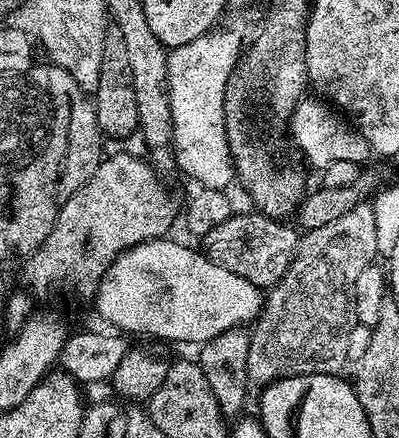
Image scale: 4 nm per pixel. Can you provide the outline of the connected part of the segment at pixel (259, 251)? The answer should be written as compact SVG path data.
M259 211L251 212L233 212L226 223L214 227L202 239L202 252L214 263L226 267L226 271L234 271L234 275L242 275L242 279L254 283L257 289L268 291L286 275L300 246L301 234L283 220L266 217Z

